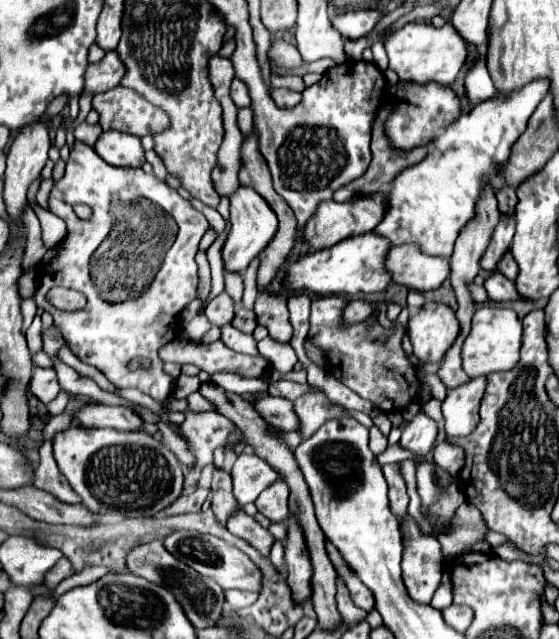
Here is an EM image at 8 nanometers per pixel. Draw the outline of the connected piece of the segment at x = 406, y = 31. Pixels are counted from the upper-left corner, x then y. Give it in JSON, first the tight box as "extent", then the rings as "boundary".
{"extent":[380,23,468,85],"boundary":[[[406,23],[398,31],[380,33],[380,41],[390,59],[390,69],[396,71],[400,79],[410,79],[418,83],[450,85],[468,57],[468,47],[464,39],[458,37],[456,29],[450,23],[446,23],[444,27],[434,27],[430,23]]]}

